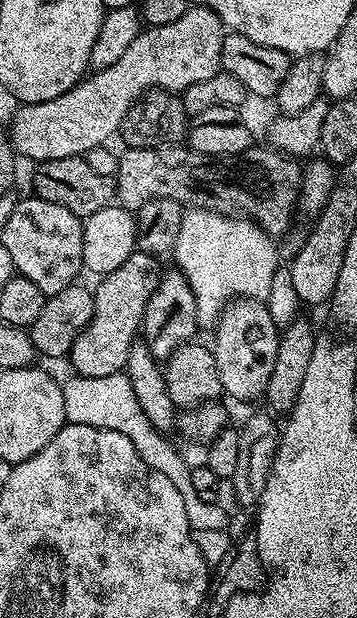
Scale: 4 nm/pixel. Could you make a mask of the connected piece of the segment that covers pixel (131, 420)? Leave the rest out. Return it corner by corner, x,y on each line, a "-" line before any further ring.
125,373
112,376
70,376
67,382
61,383
64,396
64,412
66,421
72,424
92,424
92,428
108,428
112,432
120,432
136,444
140,452
140,460
148,464
148,468
156,468
156,472
164,472
168,480
180,492
184,499
184,509
188,516
191,530
206,534
218,534
230,526
230,514
218,502
203,500
197,495
192,485
191,463
169,442
163,431
152,428
152,420
144,416
140,404
136,401
136,392
132,392
132,384
126,379

